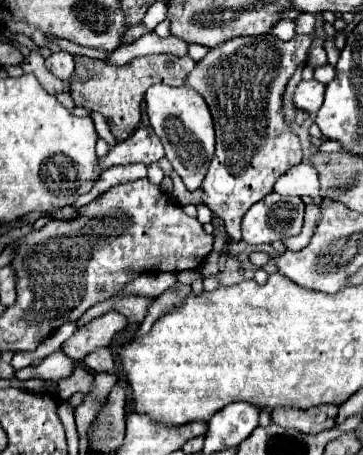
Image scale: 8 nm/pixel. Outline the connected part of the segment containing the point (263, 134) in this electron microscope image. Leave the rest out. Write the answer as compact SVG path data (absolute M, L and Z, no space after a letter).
M272 32L258 36L240 36L228 40L210 52L196 64L196 68L186 76L188 84L200 92L212 112L214 128L216 128L216 152L208 166L208 174L204 178L204 204L216 212L226 226L226 232L232 242L240 240L240 222L246 210L256 204L260 198L272 192L274 182L286 174L292 166L302 162L302 148L298 136L284 124L282 116L282 92L288 78L294 74L296 66L306 60L308 46L312 36L294 36L290 42L278 40Z

